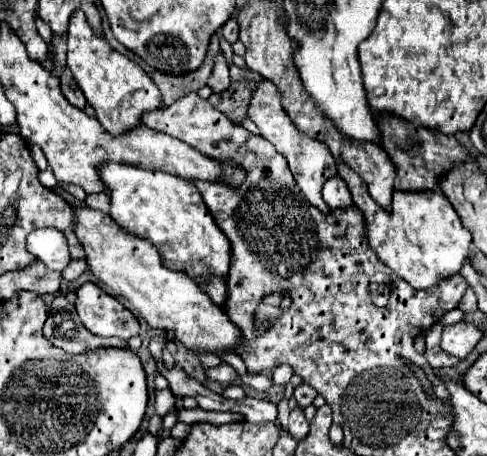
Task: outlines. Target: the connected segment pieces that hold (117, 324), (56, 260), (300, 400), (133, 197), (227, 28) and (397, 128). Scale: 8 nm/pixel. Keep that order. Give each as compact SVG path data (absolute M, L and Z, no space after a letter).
M86 282L76 290L74 306L82 324L96 336L130 340L140 330L136 316L92 282Z
M39 228L28 236L28 252L44 262L50 270L64 272L70 264L70 250L66 236L56 228Z
M300 384L300 386L294 390L294 398L296 398L298 408L304 410L306 406L310 406L312 400L316 398L316 394L318 394L318 392L316 392L312 386L308 386L308 384Z
M114 162L100 166L100 176L110 190L110 216L122 230L136 238L150 240L156 248L170 246L180 260L178 270L194 280L206 280L210 276L224 280L228 276L232 244L226 234L218 230L218 224L192 182L184 182L184 178L180 180L172 174Z
M232 16L224 26L222 26L222 36L232 44L238 40L238 20L236 16Z
M376 116L380 130L384 130L384 150L390 154L396 166L396 190L404 192L434 192L440 190L440 178L456 166L470 162L470 150L460 144L454 136L438 130L414 126L398 116Z

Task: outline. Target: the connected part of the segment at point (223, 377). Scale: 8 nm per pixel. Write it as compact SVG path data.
M222 362L222 364L216 366L216 368L208 368L208 370L206 370L206 376L212 378L212 380L218 380L218 382L222 382L222 384L232 384L232 382L236 382L236 378L238 378L236 370L234 370L230 364L226 364L226 362Z

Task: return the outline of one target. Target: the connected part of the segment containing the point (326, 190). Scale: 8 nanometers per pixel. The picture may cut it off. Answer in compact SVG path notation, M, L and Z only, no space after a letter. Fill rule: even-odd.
M338 174L332 176L332 178L328 178L328 182L324 182L324 186L322 186L322 198L324 198L324 202L328 204L330 210L344 208L344 206L352 204L350 190L348 190L346 182Z

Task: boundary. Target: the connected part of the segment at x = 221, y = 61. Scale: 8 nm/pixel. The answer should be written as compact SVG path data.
M216 54L214 56L214 68L212 68L212 74L208 78L208 86L212 88L212 92L224 92L228 86L230 86L230 66L224 58L224 54Z

